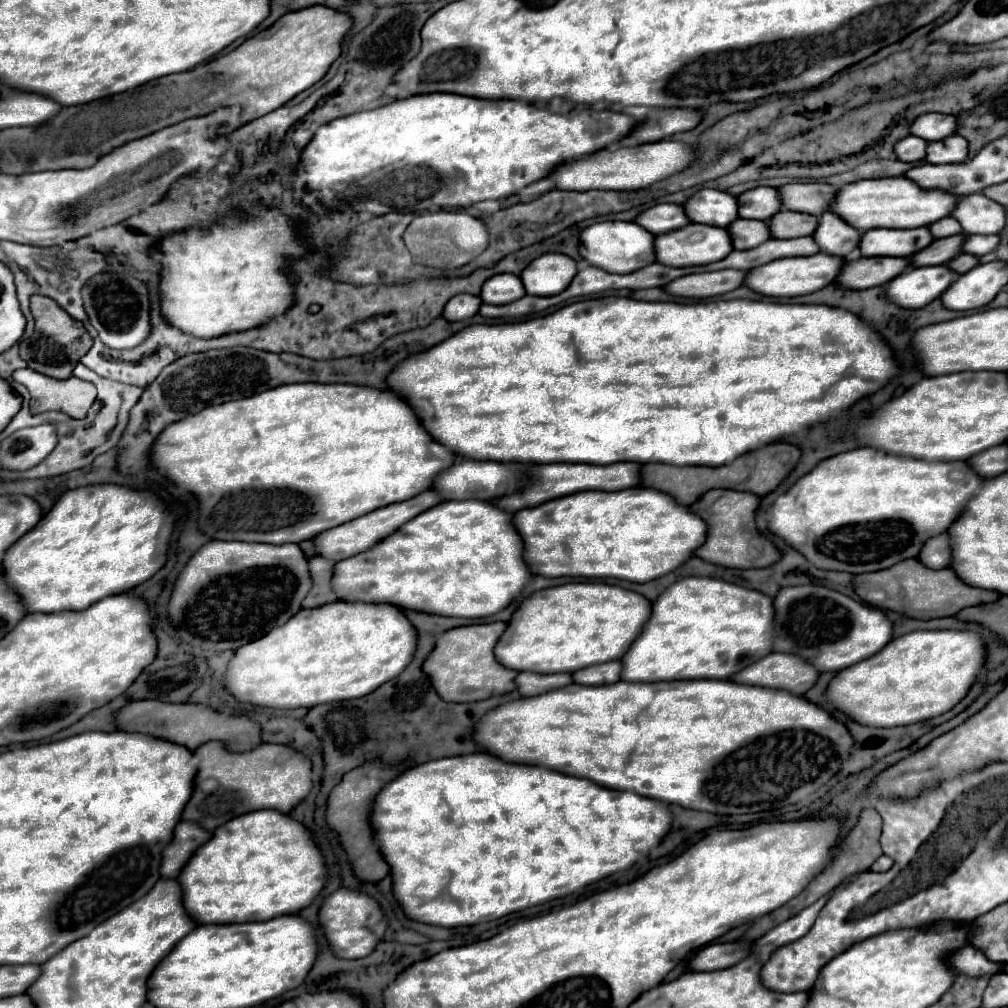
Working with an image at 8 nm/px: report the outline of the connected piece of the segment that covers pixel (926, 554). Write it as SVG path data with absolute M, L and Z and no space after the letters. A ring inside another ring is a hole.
M938 535L934 539L928 541L928 545L924 545L920 557L918 557L926 567L932 569L944 569L950 565L952 561L952 545L950 545L950 535Z

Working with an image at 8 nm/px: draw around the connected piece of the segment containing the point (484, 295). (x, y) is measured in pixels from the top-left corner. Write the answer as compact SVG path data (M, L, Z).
M502 273L490 277L480 293L480 299L490 305L508 305L512 301L518 301L526 295L524 285L518 275L512 273Z

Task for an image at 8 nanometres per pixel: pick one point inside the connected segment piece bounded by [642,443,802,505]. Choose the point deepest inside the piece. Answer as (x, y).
(761, 471)

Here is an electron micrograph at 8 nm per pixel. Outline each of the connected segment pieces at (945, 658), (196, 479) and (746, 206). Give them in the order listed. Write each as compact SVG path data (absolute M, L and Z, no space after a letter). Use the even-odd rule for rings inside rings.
M914 631L902 637L892 639L880 653L862 663L856 663L848 669L842 669L832 681L826 691L828 703L854 721L870 727L896 727L896 725L910 725L918 721L932 719L950 711L958 705L970 687L978 681L980 671L986 663L986 643L974 631Z
M298 383L298 385L280 385L248 399L206 407L202 409L202 413L186 417L174 425L168 425L158 437L158 441L154 443L152 461L178 487L184 487L198 497L200 513L202 513L200 527L208 537L224 539L224 541L258 541L258 543L282 545L282 543L300 543L300 541L312 539L320 535L322 531L344 525L380 507L408 501L410 497L416 497L418 493L432 489L436 475L450 469L450 465L460 463L462 457L458 457L456 453L450 453L450 449L446 449L444 445L438 445L430 437L430 433L426 433L426 427L422 425L422 421L418 421L414 407L408 401L404 401L400 393L394 393L390 389L380 391L366 385L346 385L346 383L306 383L306 385Z
M756 187L738 197L738 213L744 219L760 219L770 221L774 213L782 209L782 201L778 191L772 187Z

